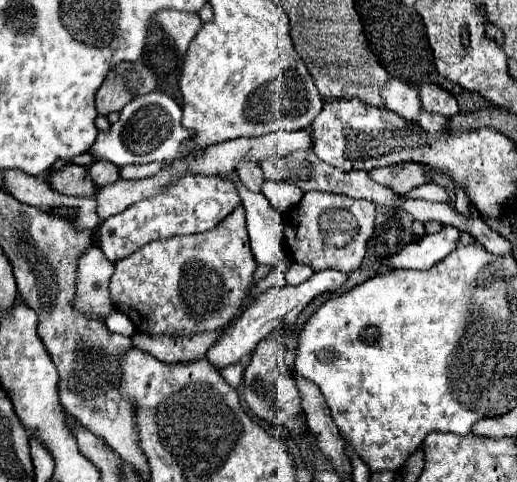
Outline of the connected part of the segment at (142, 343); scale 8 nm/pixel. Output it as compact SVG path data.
M145 333L133 335L133 345L141 351L157 357L163 363L191 363L201 359L211 347L215 337L209 335L191 335L191 337L149 337Z

